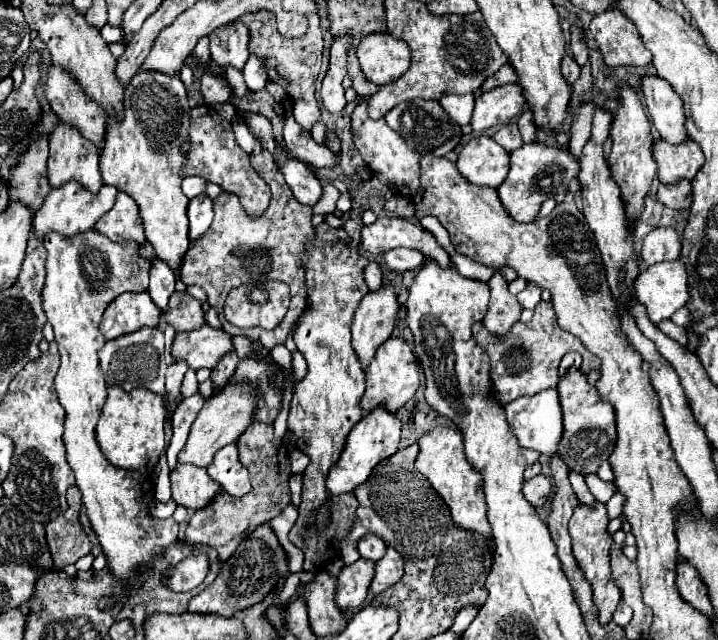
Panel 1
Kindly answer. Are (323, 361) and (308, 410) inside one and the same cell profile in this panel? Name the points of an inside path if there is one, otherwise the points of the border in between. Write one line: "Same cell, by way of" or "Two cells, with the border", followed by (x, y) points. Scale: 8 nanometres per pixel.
Same cell, by way of (317, 366)

